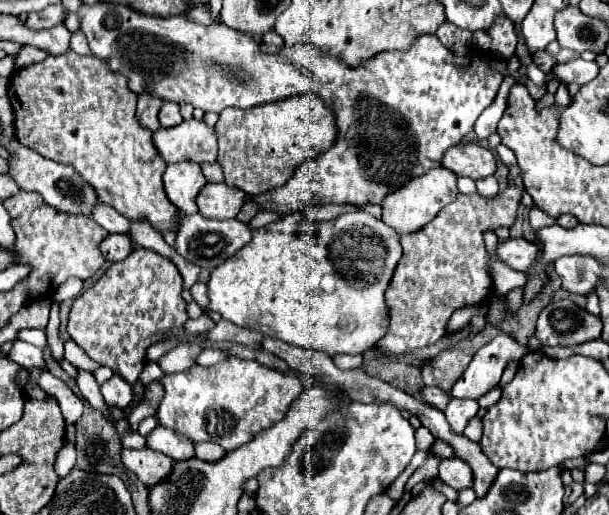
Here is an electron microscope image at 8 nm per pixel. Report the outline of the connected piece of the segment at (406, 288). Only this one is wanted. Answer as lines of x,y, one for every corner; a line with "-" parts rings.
498,145
496,153
499,159
510,169
508,173
508,189
500,191
496,197
486,199
480,197
478,193
474,195
458,195
456,201
446,205
436,219
432,219
424,229
416,233
408,233
400,237
402,245
402,259
396,265
394,277
390,281
390,287
386,291
386,303
390,309
390,331
380,339
378,351
390,353
390,355
402,355
406,351
422,349
426,345
434,345
438,339
444,337
446,325
450,315
460,309
460,307
470,307
470,305
482,305
486,303
492,287
492,279
486,271
486,249
484,249
484,233
486,231
496,231
500,227
512,227
516,221
516,211
520,205
520,197
524,191
524,185
520,181
520,167
516,165
516,157
508,147

